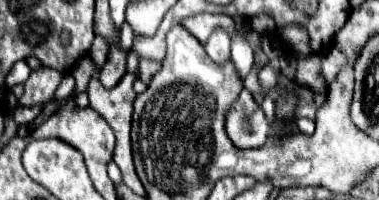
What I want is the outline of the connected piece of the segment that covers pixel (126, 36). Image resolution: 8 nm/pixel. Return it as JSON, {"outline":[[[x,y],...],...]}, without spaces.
{"outline":[[[124,23],[122,26],[122,31],[120,35],[119,45],[120,48],[125,52],[130,52],[133,42],[133,33],[130,25],[128,23]]]}

